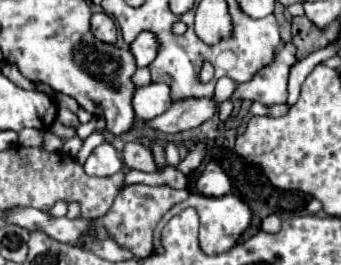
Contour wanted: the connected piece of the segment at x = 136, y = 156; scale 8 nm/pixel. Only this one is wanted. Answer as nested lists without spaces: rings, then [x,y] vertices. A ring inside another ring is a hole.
[[[139,141],[125,143],[121,155],[123,155],[123,163],[125,163],[129,169],[157,171],[157,165],[155,165],[155,161],[153,161],[151,151],[149,151],[145,145],[141,145]]]

